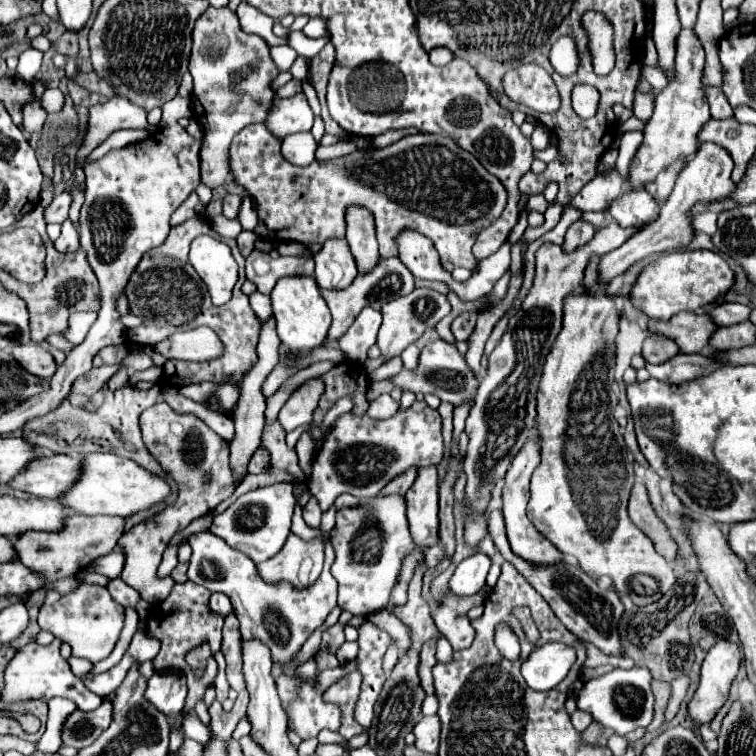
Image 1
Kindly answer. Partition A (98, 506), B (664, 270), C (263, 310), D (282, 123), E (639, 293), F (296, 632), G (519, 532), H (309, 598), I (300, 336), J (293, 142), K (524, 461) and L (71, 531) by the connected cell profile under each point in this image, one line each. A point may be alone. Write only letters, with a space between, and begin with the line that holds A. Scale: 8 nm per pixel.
A
B E
C
D
F H
G K
I
J
L

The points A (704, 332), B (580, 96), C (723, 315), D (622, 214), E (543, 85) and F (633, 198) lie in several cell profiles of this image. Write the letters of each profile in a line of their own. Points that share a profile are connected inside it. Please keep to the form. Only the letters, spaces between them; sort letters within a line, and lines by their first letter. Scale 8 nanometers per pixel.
A
B
C
D F
E

